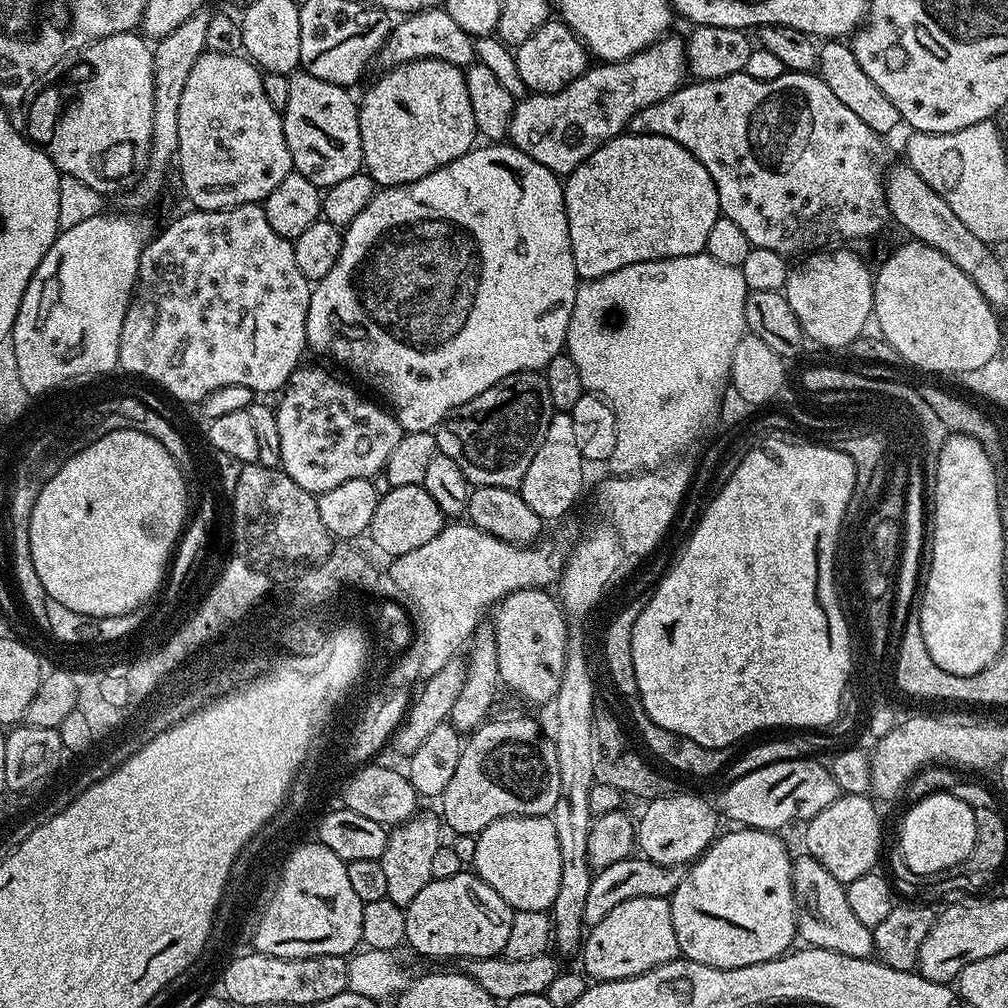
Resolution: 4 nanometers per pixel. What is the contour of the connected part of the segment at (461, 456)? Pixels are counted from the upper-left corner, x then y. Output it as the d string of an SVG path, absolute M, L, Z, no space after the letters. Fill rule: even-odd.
M540 372L510 374L506 378L502 378L502 382L490 386L490 390L482 390L482 394L478 394L478 398L470 398L470 402L466 402L461 408L457 408L439 428L435 429L436 447L443 455L454 458L454 462L458 462L458 466L462 466L462 474L466 474L469 485L502 486L503 488L519 489L522 478L526 474L526 470L530 466L530 462L534 458L538 446L542 442L542 438L546 438L546 426L550 426L550 418L552 417L553 411L554 409L550 402L550 386L546 386L546 378L543 374Z

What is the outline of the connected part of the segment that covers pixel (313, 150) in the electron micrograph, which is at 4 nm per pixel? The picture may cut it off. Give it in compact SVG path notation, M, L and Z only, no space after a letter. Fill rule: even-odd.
M300 70L288 77L290 95L284 111L286 146L290 150L292 167L302 173L315 188L325 189L361 171L364 163L360 110L347 87L334 82L322 82L309 72Z

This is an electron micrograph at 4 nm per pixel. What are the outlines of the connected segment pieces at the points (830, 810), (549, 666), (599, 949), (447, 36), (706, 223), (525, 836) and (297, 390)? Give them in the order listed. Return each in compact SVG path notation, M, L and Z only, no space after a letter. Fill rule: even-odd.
M841 794L834 802L830 802L830 806L826 806L826 810L807 821L805 828L808 829L804 832L807 855L826 866L826 870L834 874L840 884L846 886L854 882L854 878L862 878L862 874L877 867L876 859L880 856L880 816L875 806L867 795Z
M543 588L514 590L494 608L498 670L503 687L513 688L522 699L532 704L555 701L570 651L568 624L560 621L564 614L557 612L561 603L550 593Z
M643 896L618 902L602 922L587 929L582 941L583 971L596 982L634 978L680 955L678 938L674 934L672 906L663 896Z
M443 7L427 8L425 12L413 12L405 15L400 25L393 27L388 33L384 47L378 53L378 60L384 63L385 69L395 68L411 60L434 58L442 62L450 62L454 66L465 69L476 60L476 49L473 37L468 35Z
M621 134L615 136L610 142L606 142L598 150L594 150L594 154L590 154L590 158L581 162L574 171L568 173L563 185L566 218L570 230L570 246L574 254L576 274L581 281L597 280L606 274L614 274L614 270L618 270L622 266L630 266L647 260L665 260L666 258L678 258L679 256L701 255L706 246L706 238L710 235L711 228L714 227L714 222L722 215L718 202L718 190L714 186L710 174L706 174L706 166L702 166L702 162L698 162L698 158L694 158L694 154L687 152L681 144L665 136L651 136L650 134L642 134L641 136Z
M551 815L507 816L490 822L476 836L474 872L516 912L548 912L558 898L558 882L562 882L562 854L558 854L558 834L554 834Z
M307 364L292 371L292 377L279 397L280 405L277 403L274 408L282 445L280 468L291 480L298 482L302 490L313 494L334 490L334 486L342 486L342 482L350 482L354 478L372 480L379 477L386 462L390 462L394 446L398 446L403 438L404 429L387 407L381 406L375 399L367 400L359 387L351 388L346 381L331 376L326 369Z

